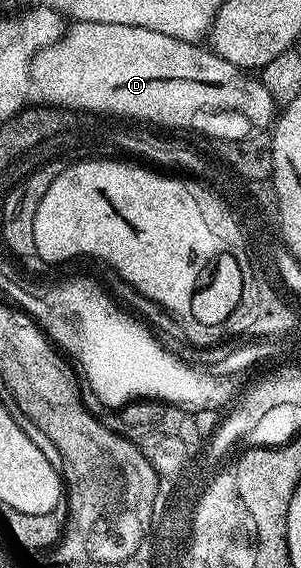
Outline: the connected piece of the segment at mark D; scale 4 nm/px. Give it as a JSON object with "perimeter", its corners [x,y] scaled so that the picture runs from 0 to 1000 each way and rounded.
{"perimeter":[[[262,37],[233,42],[233,51],[206,56],[203,67],[179,79],[163,79],[150,86],[133,86],[110,106],[96,111],[96,139],[113,158],[136,157],[140,180],[176,188],[213,188],[219,194],[279,195],[299,190],[316,201],[372,202],[392,210],[429,210],[415,206],[458,206],[468,213],[498,213],[508,220],[601,220],[611,213],[638,210],[651,199],[668,199],[678,192],[751,192],[761,199],[804,199],[834,218],[844,229],[880,231],[910,218],[914,201],[927,187],[907,176],[900,160],[850,134],[831,132],[817,123],[734,102],[691,85],[668,85],[658,77],[631,77],[621,72],[598,72],[568,62],[542,62],[528,55],[502,55],[488,48],[449,48],[445,44],[399,44],[395,40],[316,40],[312,37]]]}

